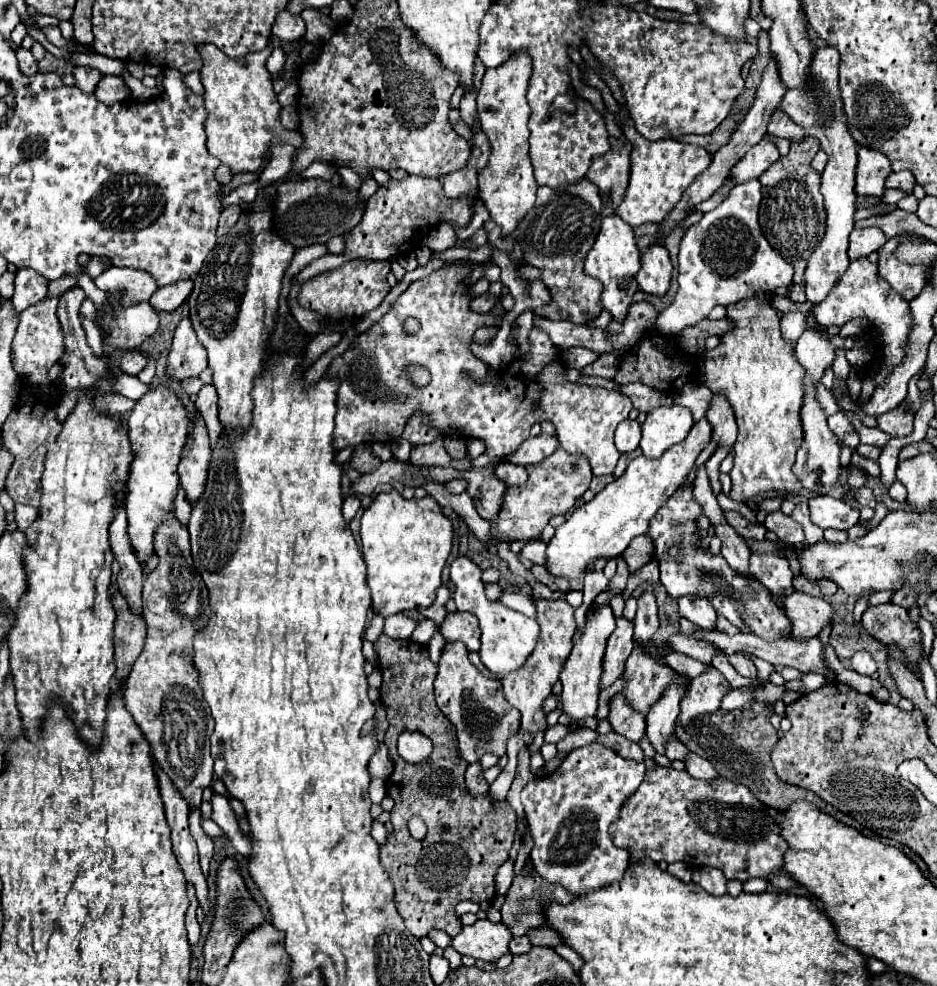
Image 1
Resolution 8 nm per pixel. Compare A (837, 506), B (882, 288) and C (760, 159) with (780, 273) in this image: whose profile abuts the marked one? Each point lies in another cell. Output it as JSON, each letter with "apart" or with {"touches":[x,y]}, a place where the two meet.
{"A":"apart","B":"apart","C":{"touches":[748,180]}}

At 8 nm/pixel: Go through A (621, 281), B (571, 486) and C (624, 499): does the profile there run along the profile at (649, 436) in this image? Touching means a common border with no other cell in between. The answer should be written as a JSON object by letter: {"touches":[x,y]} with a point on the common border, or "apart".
{"A":"apart","B":"apart","C":{"touches":[670,446]}}

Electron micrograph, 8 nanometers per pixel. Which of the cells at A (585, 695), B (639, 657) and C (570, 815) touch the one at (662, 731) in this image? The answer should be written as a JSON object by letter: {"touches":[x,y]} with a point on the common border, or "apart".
{"A":"apart","B":{"touches":[661,693]},"C":"apart"}

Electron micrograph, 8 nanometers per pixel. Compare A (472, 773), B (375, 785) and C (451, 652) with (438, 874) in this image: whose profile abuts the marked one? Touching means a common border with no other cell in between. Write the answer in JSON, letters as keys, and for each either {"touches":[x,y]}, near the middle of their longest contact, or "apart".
{"A":{"touches":[467,787]},"B":{"touches":[386,788]},"C":{"touches":[446,717]}}

